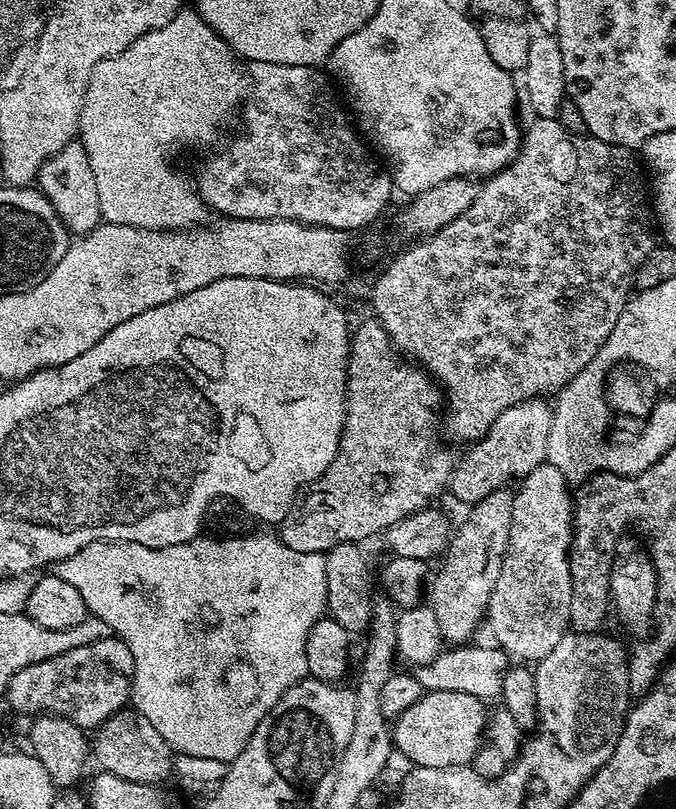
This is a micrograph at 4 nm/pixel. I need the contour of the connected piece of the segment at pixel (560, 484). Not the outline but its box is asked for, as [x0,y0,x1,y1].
[486,462,572,662]

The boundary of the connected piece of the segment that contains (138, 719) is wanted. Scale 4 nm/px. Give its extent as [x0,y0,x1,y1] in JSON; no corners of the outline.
[92,708,174,785]

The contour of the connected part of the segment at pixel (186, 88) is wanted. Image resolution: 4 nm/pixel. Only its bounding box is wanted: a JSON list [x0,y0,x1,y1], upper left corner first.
[78,10,246,230]

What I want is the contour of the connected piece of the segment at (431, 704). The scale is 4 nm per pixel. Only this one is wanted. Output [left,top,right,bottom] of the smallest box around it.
[391,690,489,768]

